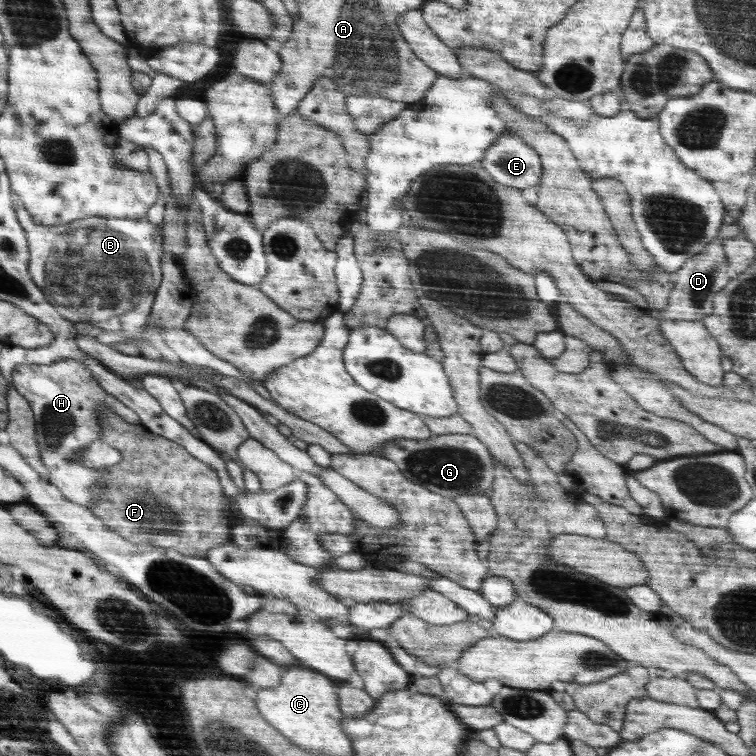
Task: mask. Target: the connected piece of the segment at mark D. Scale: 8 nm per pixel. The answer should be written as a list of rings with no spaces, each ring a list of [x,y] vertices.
[[[724,240],[710,242],[700,254],[689,258],[680,270],[671,273],[675,287],[671,290],[668,307],[658,310],[658,318],[666,320],[702,321],[713,312],[713,301],[732,279],[730,266],[723,251]]]

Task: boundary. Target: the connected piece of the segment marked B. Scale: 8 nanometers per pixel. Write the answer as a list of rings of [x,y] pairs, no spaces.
[[[24,204],[20,205],[17,211],[21,223],[27,229],[31,244],[32,278],[64,318],[75,323],[84,321],[105,331],[126,333],[128,337],[136,337],[146,331],[160,286],[164,282],[163,224],[158,225],[160,228],[158,232],[151,230],[148,234],[146,234],[146,224],[150,222],[144,217],[121,220],[96,216],[96,218],[88,217],[88,220],[73,220],[58,226],[38,226]]]

